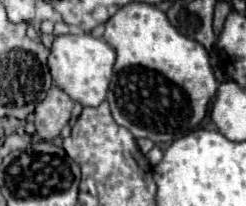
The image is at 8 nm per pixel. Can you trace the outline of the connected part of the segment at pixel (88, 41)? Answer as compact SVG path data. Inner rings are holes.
M90 33L60 35L54 39L50 47L48 67L50 67L50 75L54 83L64 93L68 93L72 101L84 107L98 107L106 99L106 93L108 93L114 59L116 59L116 53L104 39L96 39Z

